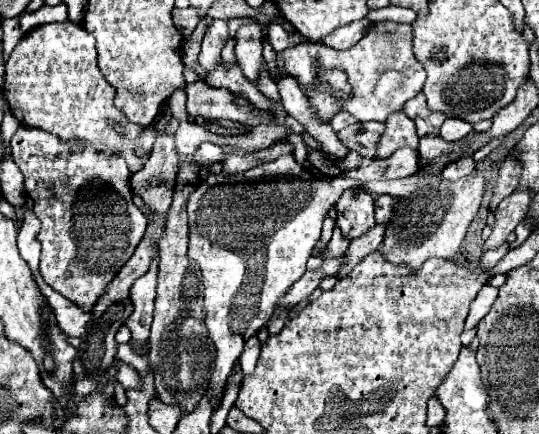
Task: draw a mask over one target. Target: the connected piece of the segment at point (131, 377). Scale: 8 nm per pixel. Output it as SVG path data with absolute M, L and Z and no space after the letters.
M124 366L124 368L120 368L120 378L118 378L118 382L124 386L124 390L130 390L130 388L136 388L138 386L138 382L136 382L136 376L140 376L132 366Z

